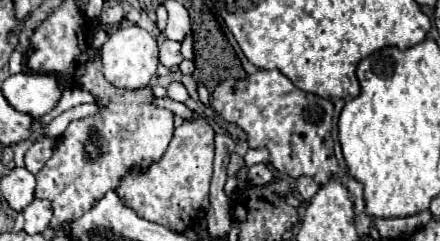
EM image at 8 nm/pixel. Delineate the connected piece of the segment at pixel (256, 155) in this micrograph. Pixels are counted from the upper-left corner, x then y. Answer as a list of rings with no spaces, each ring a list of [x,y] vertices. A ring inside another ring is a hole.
[[[248,149],[244,161],[248,167],[258,165],[258,163],[268,163],[268,151],[266,149]]]

